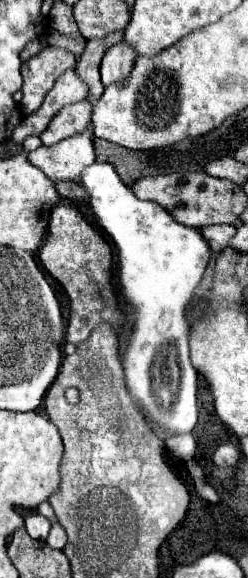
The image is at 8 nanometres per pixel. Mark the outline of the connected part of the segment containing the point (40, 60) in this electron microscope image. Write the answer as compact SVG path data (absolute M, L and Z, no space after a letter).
M47 46L37 56L23 62L21 66L21 74L23 74L21 110L25 116L29 116L41 106L45 94L51 90L55 80L69 68L73 68L73 54L55 46Z

